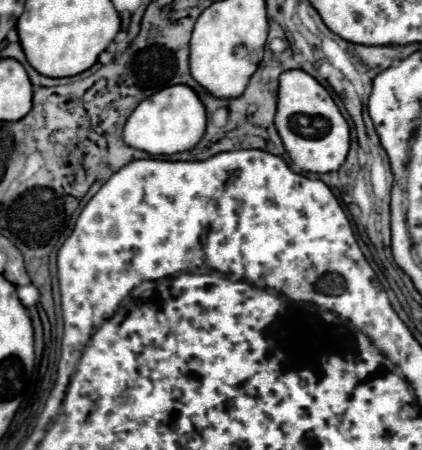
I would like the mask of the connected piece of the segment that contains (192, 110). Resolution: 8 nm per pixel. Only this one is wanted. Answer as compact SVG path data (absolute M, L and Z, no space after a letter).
M174 84L142 100L124 126L124 142L148 154L178 154L192 150L206 130L206 108L198 94L186 84Z

